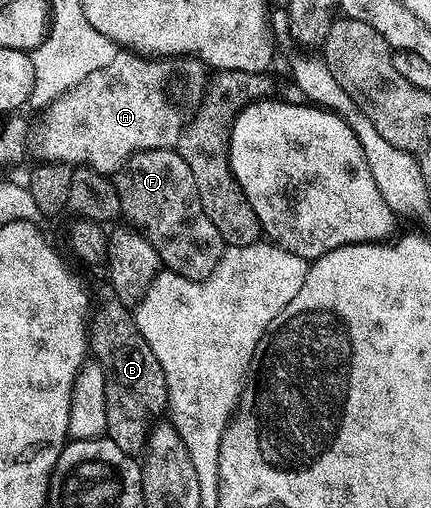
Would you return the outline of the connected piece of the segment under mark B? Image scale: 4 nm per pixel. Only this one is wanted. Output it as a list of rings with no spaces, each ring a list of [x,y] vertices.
[[[114,299],[96,312],[89,329],[89,349],[105,375],[105,436],[130,457],[138,458],[147,449],[147,439],[159,416],[168,412],[165,371],[157,363],[157,355],[149,351],[149,343],[135,326],[132,310]]]

